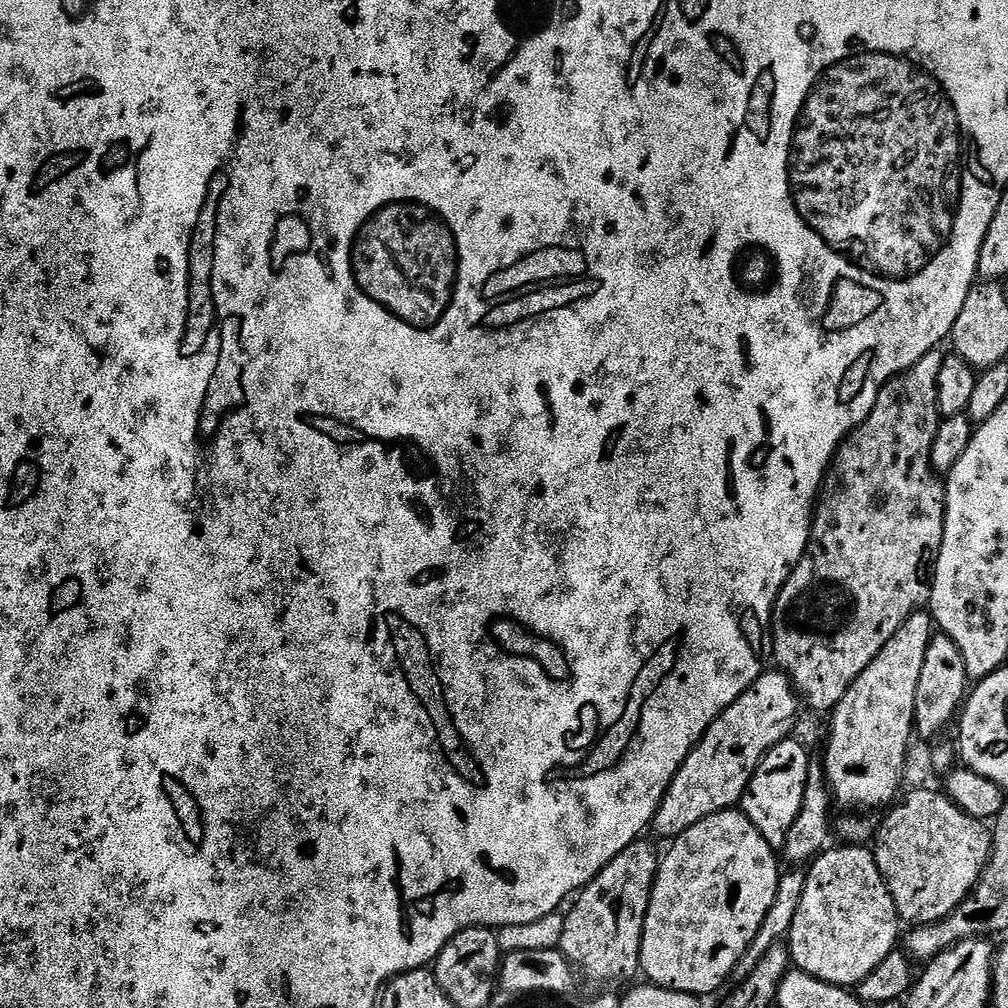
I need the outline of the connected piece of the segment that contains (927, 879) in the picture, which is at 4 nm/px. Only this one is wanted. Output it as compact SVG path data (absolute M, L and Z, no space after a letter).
M920 788L906 796L891 809L893 812L881 822L880 828L878 824L874 836L874 859L884 881L888 883L896 915L901 921L908 923L909 920L912 926L933 924L950 915L972 893L988 864L994 840L981 821L968 816L943 791L931 792L928 788Z

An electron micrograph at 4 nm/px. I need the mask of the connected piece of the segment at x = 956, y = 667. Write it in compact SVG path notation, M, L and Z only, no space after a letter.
M933 635L926 650L926 662L922 662L922 678L918 678L918 694L916 695L916 718L914 728L926 739L932 740L949 731L950 725L940 720L940 716L957 719L962 705L970 692L968 684L968 664L960 653L961 645L949 636Z

